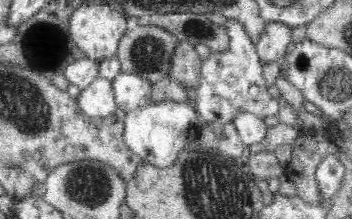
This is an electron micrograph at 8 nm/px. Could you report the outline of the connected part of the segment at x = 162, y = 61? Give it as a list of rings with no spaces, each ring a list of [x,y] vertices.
[[[135,25],[121,37],[117,57],[121,71],[146,77],[155,84],[169,71],[177,38],[159,26]]]

